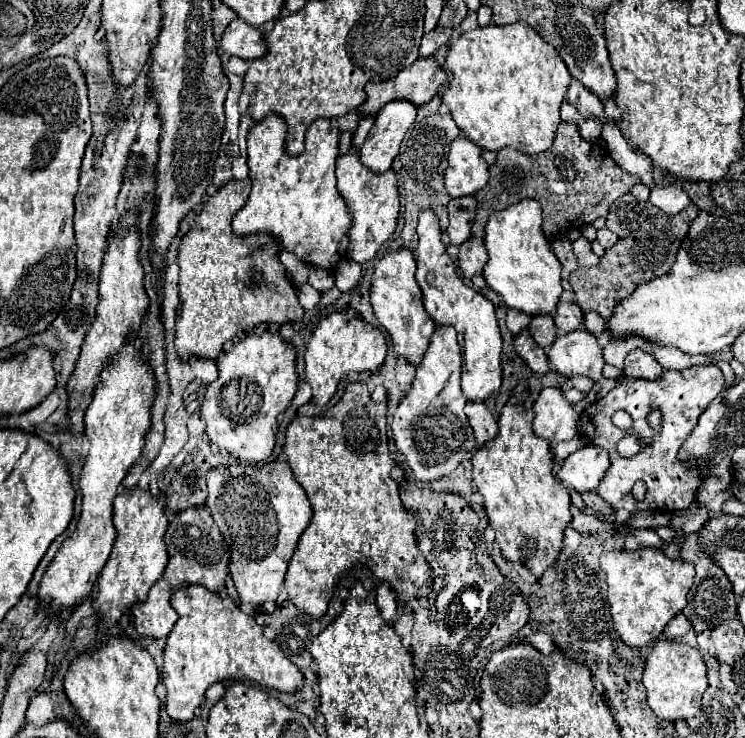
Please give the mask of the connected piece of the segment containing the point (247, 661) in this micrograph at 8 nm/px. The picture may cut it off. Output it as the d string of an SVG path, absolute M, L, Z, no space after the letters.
M189 585L171 595L179 619L163 651L163 683L167 685L165 711L175 721L189 721L203 703L205 689L217 681L253 681L263 687L291 693L303 685L301 671L263 635L263 627L231 597L219 597L205 587Z

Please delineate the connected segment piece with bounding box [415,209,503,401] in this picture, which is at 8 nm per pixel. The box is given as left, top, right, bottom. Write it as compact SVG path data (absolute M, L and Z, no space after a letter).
M431 209L419 213L419 247L417 247L417 271L415 279L423 291L423 305L429 317L437 325L453 325L462 350L463 371L461 389L469 401L485 401L499 393L501 387L501 331L495 317L493 303L479 291L467 287L457 275L453 259L447 255L439 219Z

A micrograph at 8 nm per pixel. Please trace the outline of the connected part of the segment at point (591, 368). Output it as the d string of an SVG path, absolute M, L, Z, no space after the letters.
M577 329L557 337L551 349L547 349L547 357L555 371L565 377L585 375L591 381L599 381L603 377L603 351L589 331Z

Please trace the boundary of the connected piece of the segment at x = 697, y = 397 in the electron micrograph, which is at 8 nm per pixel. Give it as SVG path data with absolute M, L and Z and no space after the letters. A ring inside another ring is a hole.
M707 365L707 367L691 367L691 369L685 369L685 371L673 371L673 369L663 369L661 377L659 379L635 379L625 377L615 389L611 389L601 401L593 403L589 407L587 413L581 415L581 433L587 435L587 439L603 449L609 451L611 455L611 469L607 471L607 477L603 477L603 481L599 483L599 489L597 493L609 501L613 505L613 509L627 509L629 513L639 513L639 511L649 511L649 509L659 509L659 511L685 511L689 509L695 501L697 501L697 489L701 487L701 476L706 474L707 471L703 471L700 468L688 467L683 461L677 459L677 451L679 447L683 445L683 441L689 437L689 433L695 429L697 425L697 419L699 415L707 409L707 405L721 393L725 385L725 375L721 373L721 369L717 365ZM657 407L661 411L661 427L659 429L653 429L649 423L647 423L647 415L649 411ZM615 411L627 411L633 419L633 427L631 431L635 435L639 435L647 445L645 449L637 455L637 457L631 457L631 459L625 459L617 453L617 441L621 439L621 431L611 423L611 417ZM637 481L645 481L647 485L647 495L645 495L645 501L637 503L631 495L631 489Z

